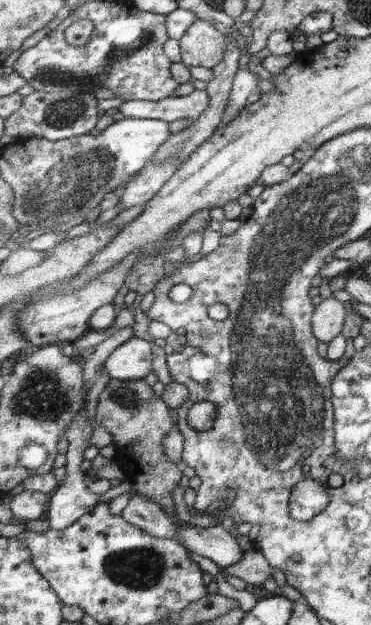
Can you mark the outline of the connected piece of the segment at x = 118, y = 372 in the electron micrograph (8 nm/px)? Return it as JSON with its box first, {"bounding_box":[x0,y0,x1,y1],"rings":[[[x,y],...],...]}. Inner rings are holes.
{"bounding_box":[103,336,152,380],"rings":[[[134,336],[120,344],[103,364],[110,378],[144,380],[152,371],[152,344]]]}

